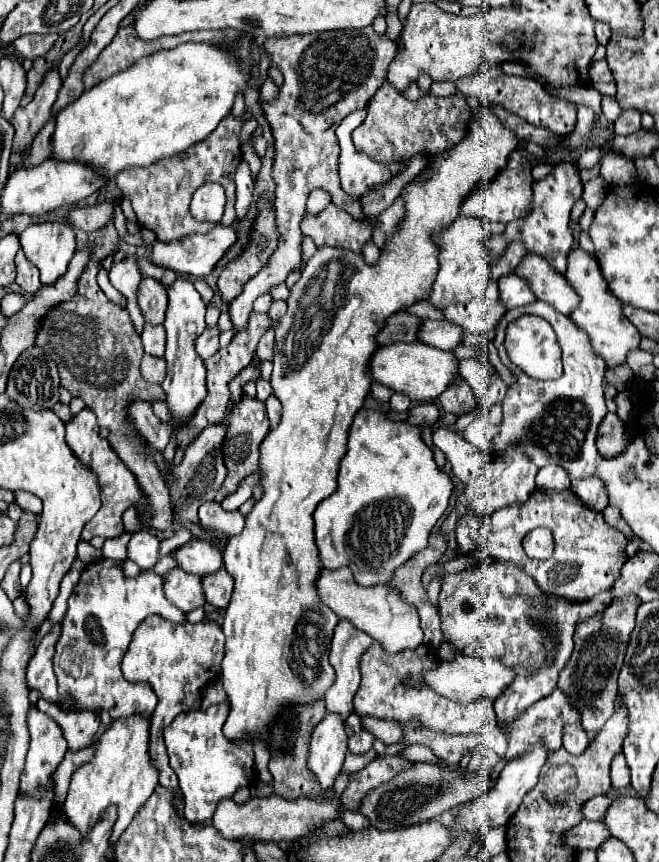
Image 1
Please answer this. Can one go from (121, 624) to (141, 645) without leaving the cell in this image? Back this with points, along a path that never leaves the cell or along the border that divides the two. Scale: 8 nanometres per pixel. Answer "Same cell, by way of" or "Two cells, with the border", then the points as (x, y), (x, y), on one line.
Two cells, with the border (148, 684), (128, 681), (121, 670), (122, 659), (130, 646), (134, 631), (148, 617), (159, 615), (164, 619), (172, 620)

